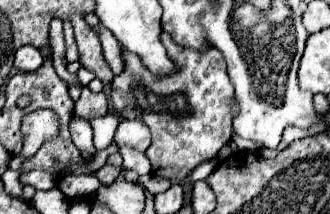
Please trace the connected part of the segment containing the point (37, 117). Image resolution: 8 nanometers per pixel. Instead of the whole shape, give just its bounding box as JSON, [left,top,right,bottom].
[21,109,58,156]

